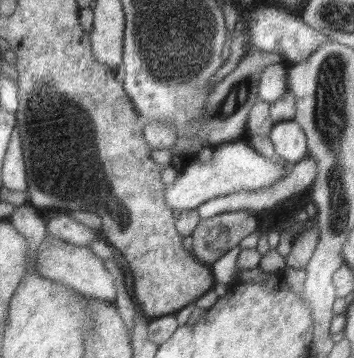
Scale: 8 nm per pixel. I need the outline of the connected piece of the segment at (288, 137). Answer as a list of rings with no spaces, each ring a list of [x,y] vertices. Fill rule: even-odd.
[[[294,119],[277,122],[269,135],[275,151],[289,165],[296,164],[307,156],[307,136]]]

